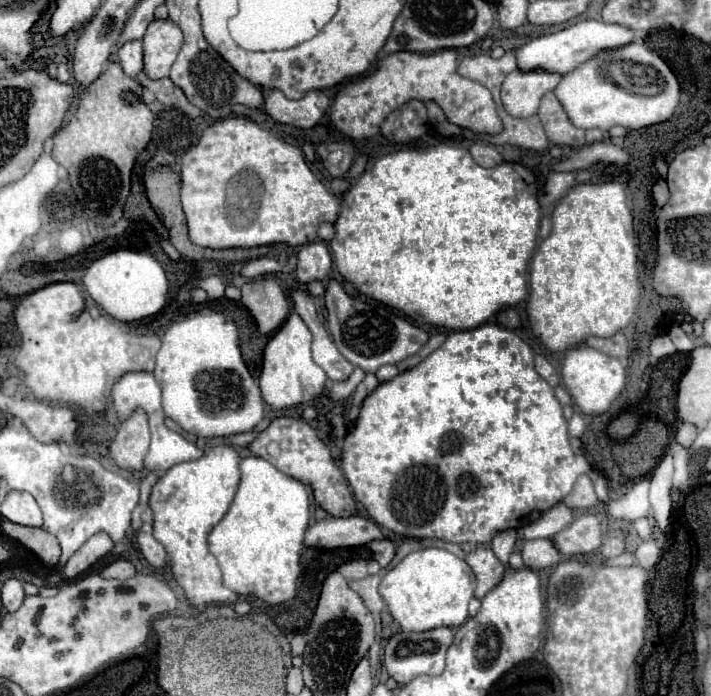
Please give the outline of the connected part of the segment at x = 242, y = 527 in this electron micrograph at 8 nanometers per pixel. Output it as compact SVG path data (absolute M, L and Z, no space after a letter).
M245 457L241 461L241 483L237 495L227 511L227 515L213 527L209 533L209 551L215 555L221 573L223 585L233 589L239 595L255 595L271 605L289 601L295 597L297 580L301 574L300 554L303 550L303 533L309 525L309 517L313 511L312 494L303 483L283 475L271 463L259 457Z

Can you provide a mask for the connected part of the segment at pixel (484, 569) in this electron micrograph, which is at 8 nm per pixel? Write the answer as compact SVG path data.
M477 547L467 555L467 563L477 579L477 587L475 587L477 599L483 599L495 585L499 585L499 581L505 575L505 567L501 565L501 561L495 557L491 549Z

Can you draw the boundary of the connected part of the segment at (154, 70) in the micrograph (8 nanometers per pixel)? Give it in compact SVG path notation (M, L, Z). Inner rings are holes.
M169 19L151 21L145 37L145 73L151 79L169 77L171 65L175 63L183 45L183 31Z

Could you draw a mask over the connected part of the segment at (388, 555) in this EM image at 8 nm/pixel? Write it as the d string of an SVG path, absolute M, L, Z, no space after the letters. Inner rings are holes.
M389 539L375 541L375 543L369 545L369 549L373 551L373 557L377 559L377 563L381 567L387 567L393 561L393 557L395 557L395 545Z

